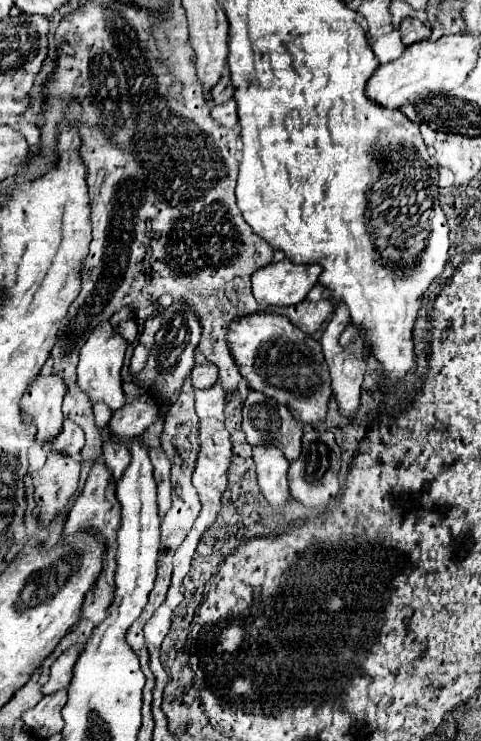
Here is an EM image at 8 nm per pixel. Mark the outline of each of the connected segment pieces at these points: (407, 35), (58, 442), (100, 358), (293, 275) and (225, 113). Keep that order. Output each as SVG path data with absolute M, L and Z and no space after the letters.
M408 17L400 25L400 35L402 35L402 43L408 47L412 43L418 43L418 41L428 39L430 37L430 29L424 23L420 23L418 19Z
M64 419L62 433L48 445L50 451L60 451L64 455L76 457L84 447L84 431L70 419Z
M110 319L100 323L92 335L88 337L86 345L80 351L80 361L78 361L78 385L90 395L92 403L104 401L112 411L120 409L126 403L124 391L122 391L122 379L120 379L120 369L124 363L124 353L128 349L126 339L114 329Z
M288 259L270 263L252 275L252 293L262 305L296 305L306 299L320 273L322 267L318 263L294 265Z
M230 99L224 105L214 105L210 109L210 117L214 119L214 123L218 125L226 125L226 127L234 127L236 125L236 103L234 99Z

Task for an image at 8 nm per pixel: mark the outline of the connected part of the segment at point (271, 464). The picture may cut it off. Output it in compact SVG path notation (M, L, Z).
M256 445L254 463L262 495L272 507L282 509L290 497L288 493L288 459L274 445Z

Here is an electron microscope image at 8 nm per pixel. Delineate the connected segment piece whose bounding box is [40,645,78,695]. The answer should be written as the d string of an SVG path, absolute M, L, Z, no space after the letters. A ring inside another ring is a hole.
M70 647L68 651L64 651L56 661L54 665L50 667L50 679L48 683L40 689L42 695L52 695L64 687L68 687L70 679L72 679L72 669L74 669L74 663L78 659L78 647Z

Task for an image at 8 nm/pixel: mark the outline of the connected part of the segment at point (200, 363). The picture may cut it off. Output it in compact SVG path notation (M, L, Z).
M196 353L196 363L192 367L190 379L196 389L208 389L218 381L218 367L208 363L206 357L202 357L202 353Z

